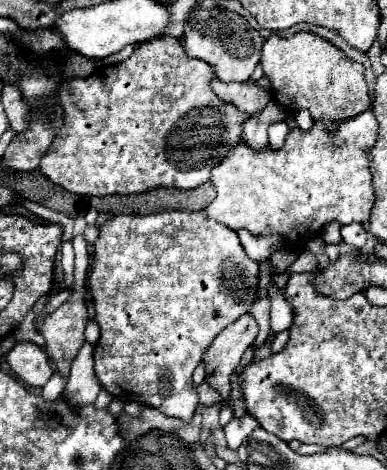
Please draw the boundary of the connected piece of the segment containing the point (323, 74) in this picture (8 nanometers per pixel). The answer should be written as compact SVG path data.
M300 31L288 39L270 35L264 41L260 65L264 69L264 75L270 79L272 97L276 103L292 111L308 109L312 119L324 123L330 133L336 131L336 125L340 125L340 121L356 117L370 107L364 67L348 59L332 43L308 31Z

